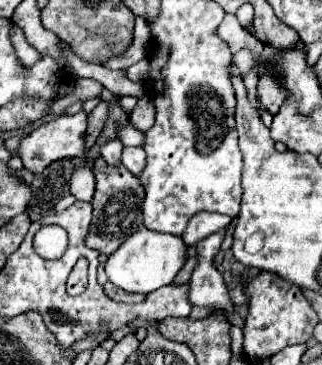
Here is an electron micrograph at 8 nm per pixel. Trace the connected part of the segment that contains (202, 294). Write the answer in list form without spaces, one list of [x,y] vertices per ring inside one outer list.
[[[225,230],[219,234],[211,234],[209,238],[197,244],[197,266],[189,278],[189,300],[193,306],[234,312],[234,305],[229,300],[227,286],[223,276],[213,266],[213,258],[217,256]]]

